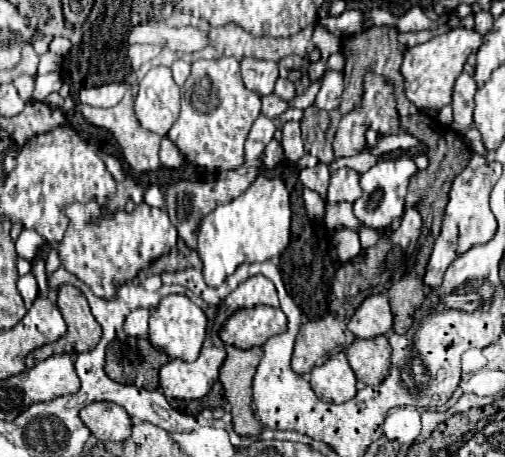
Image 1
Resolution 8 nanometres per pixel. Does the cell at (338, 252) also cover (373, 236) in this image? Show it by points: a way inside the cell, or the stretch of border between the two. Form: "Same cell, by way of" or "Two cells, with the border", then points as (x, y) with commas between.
Two cells, with the border (357, 231), (357, 233), (359, 234), (360, 244), (362, 246), (363, 251)

